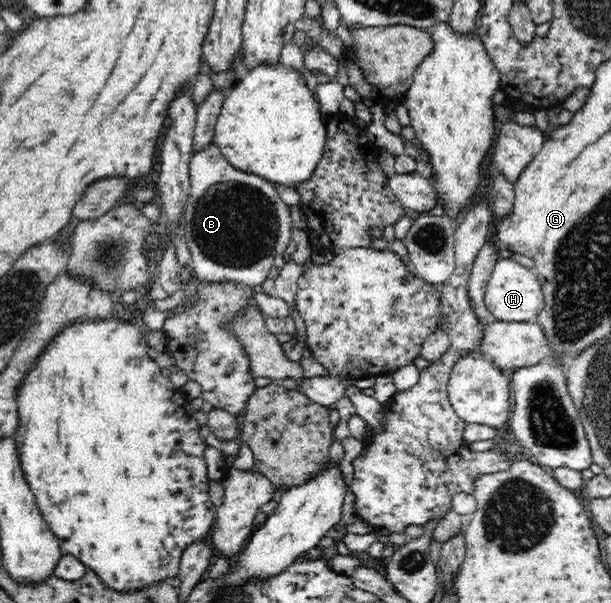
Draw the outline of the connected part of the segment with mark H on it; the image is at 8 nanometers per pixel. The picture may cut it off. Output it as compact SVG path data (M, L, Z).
M507 258L499 259L495 263L485 291L485 304L497 321L530 322L536 320L545 306L541 281L534 270L517 261Z

